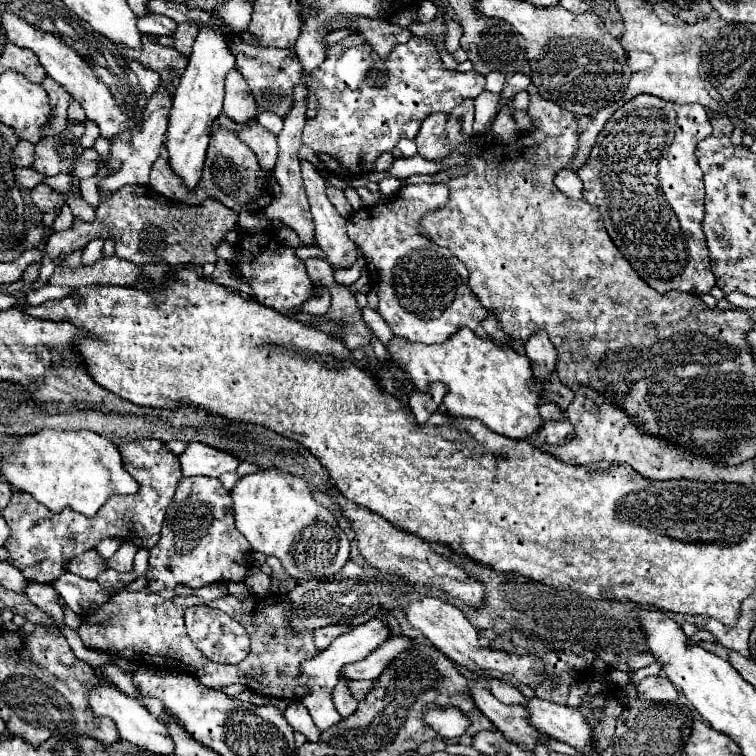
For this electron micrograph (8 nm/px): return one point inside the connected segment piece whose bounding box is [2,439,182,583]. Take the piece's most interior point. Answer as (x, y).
(41, 543)

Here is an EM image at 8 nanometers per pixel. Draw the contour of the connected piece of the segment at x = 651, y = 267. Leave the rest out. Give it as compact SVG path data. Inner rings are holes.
M636 95L626 101L604 125L588 163L578 169L584 183L584 199L598 207L604 227L620 253L630 261L638 275L658 293L684 291L708 293L716 279L710 271L710 255L702 231L704 217L704 183L702 169L694 155L696 143L712 131L706 109L702 105L676 105L654 95ZM656 189L660 189L660 205L656 205Z

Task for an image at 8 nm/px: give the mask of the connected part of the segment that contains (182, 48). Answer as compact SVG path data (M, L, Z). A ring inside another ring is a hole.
M196 21L180 23L178 29L170 35L172 41L174 41L172 47L174 47L178 53L182 53L182 55L188 57L188 53L190 53L190 49L192 49L192 41L196 39L196 29L200 29L200 27L196 25Z

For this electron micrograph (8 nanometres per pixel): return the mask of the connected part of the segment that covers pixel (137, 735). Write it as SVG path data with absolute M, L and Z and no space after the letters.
M98 677L98 683L88 691L88 701L90 701L92 711L98 717L108 717L116 723L120 739L146 747L148 751L158 753L158 755L170 755L174 751L174 743L172 743L172 737L168 735L166 725L162 721L158 721L148 709L144 709L144 705L140 705L140 701L136 701L136 697L128 697L116 685L112 685L106 677Z

